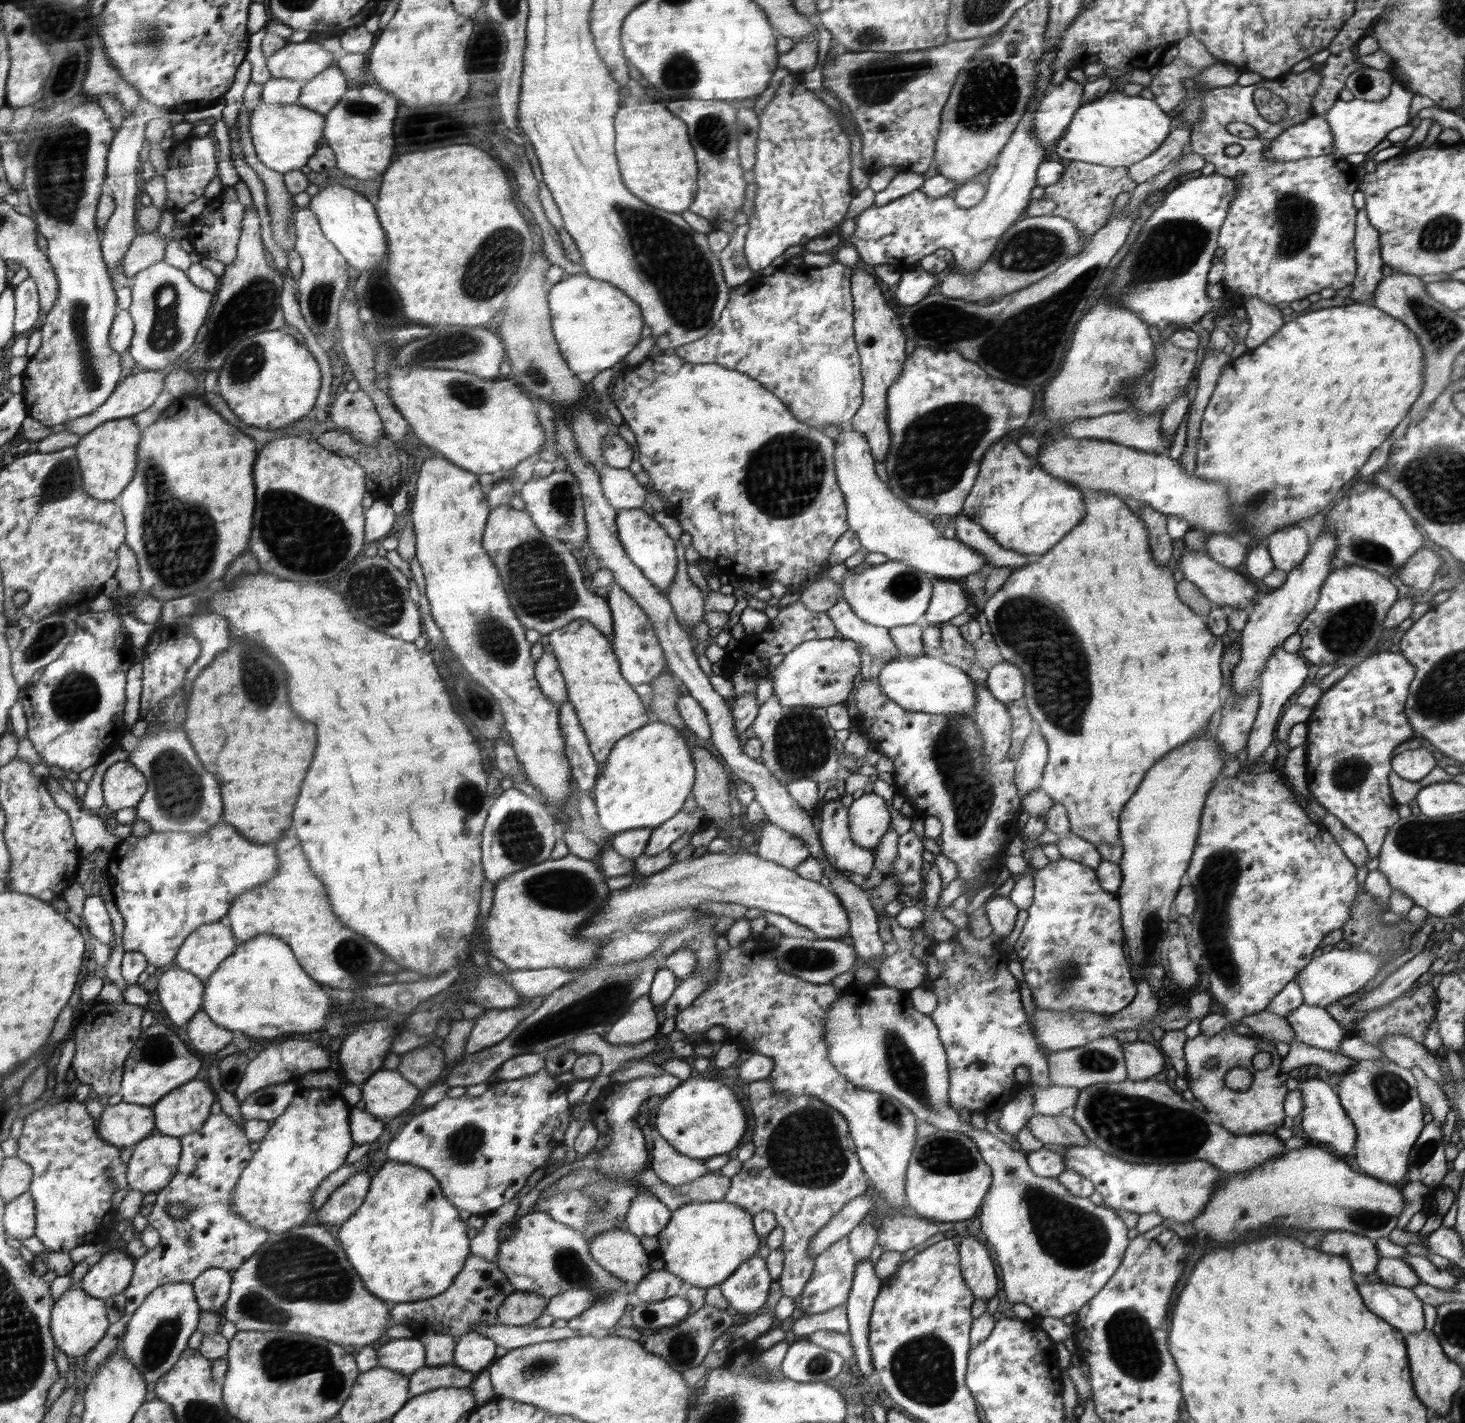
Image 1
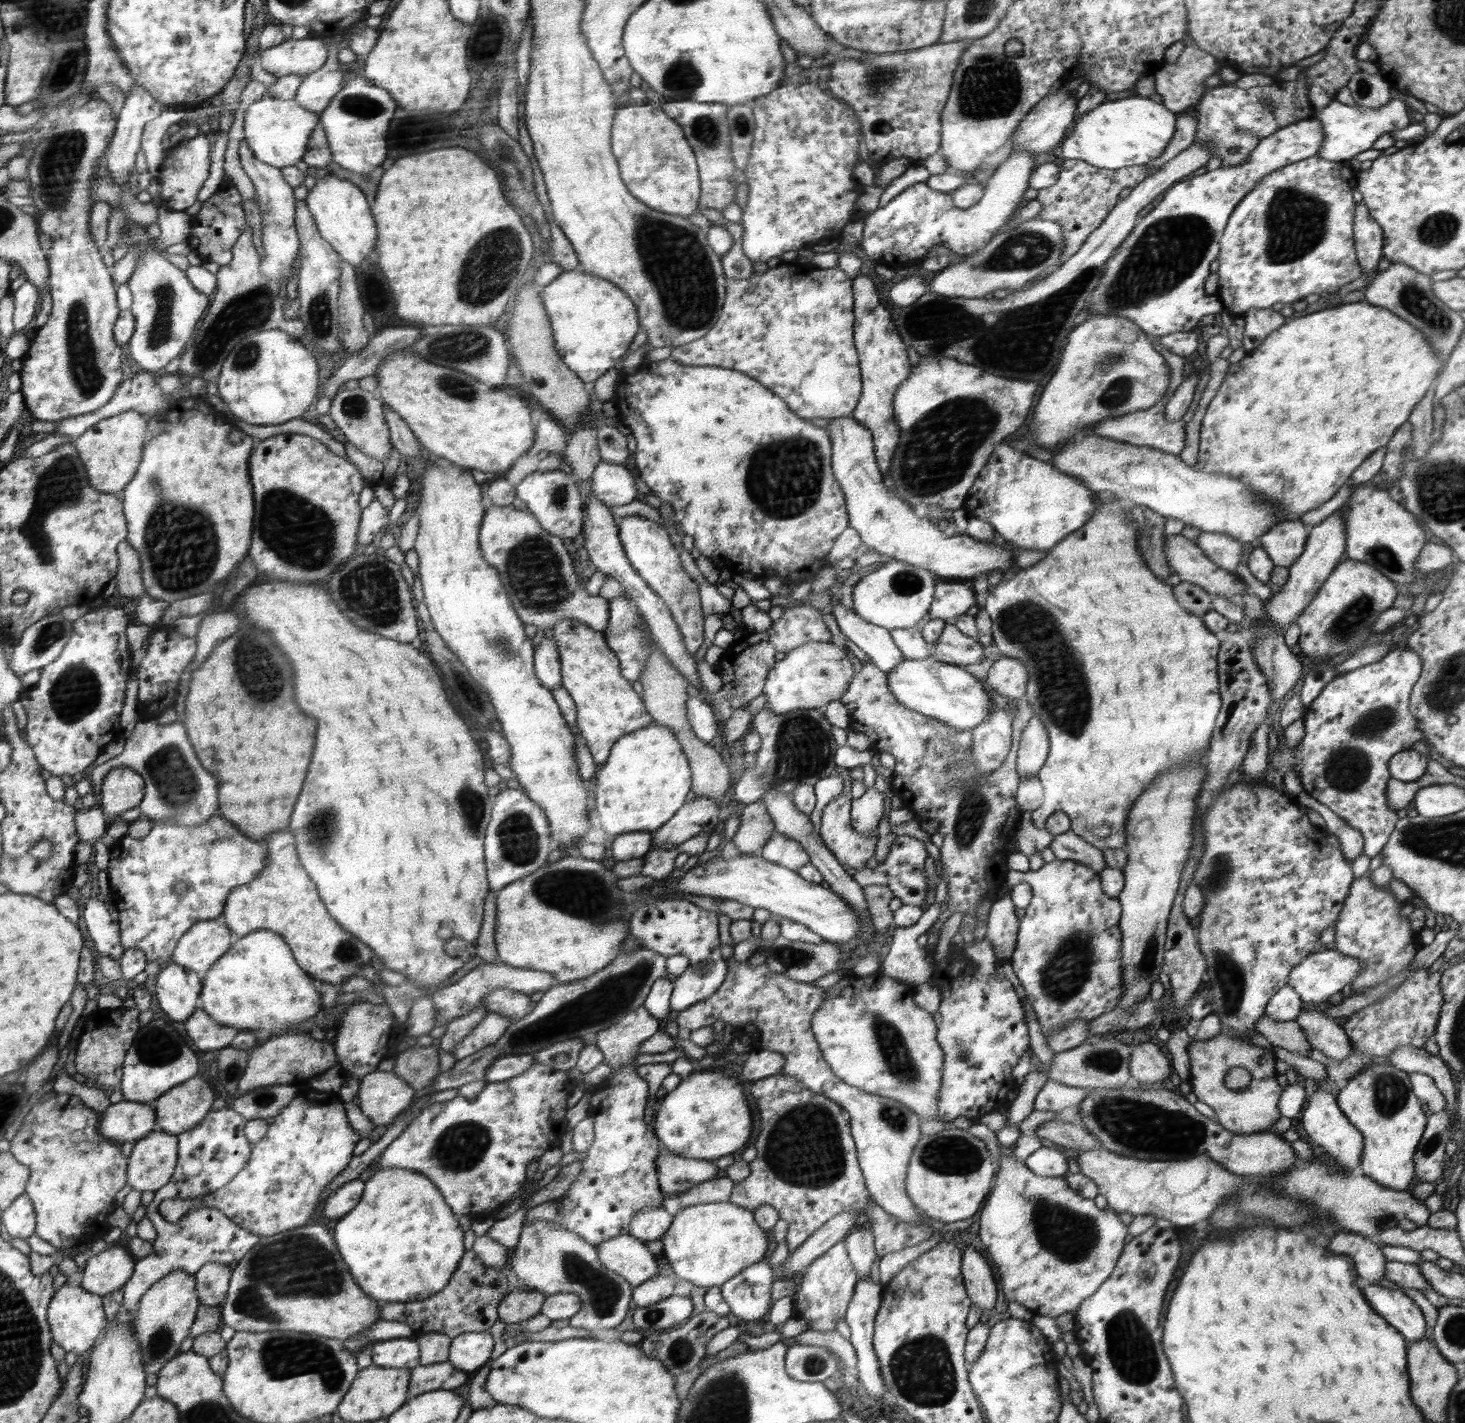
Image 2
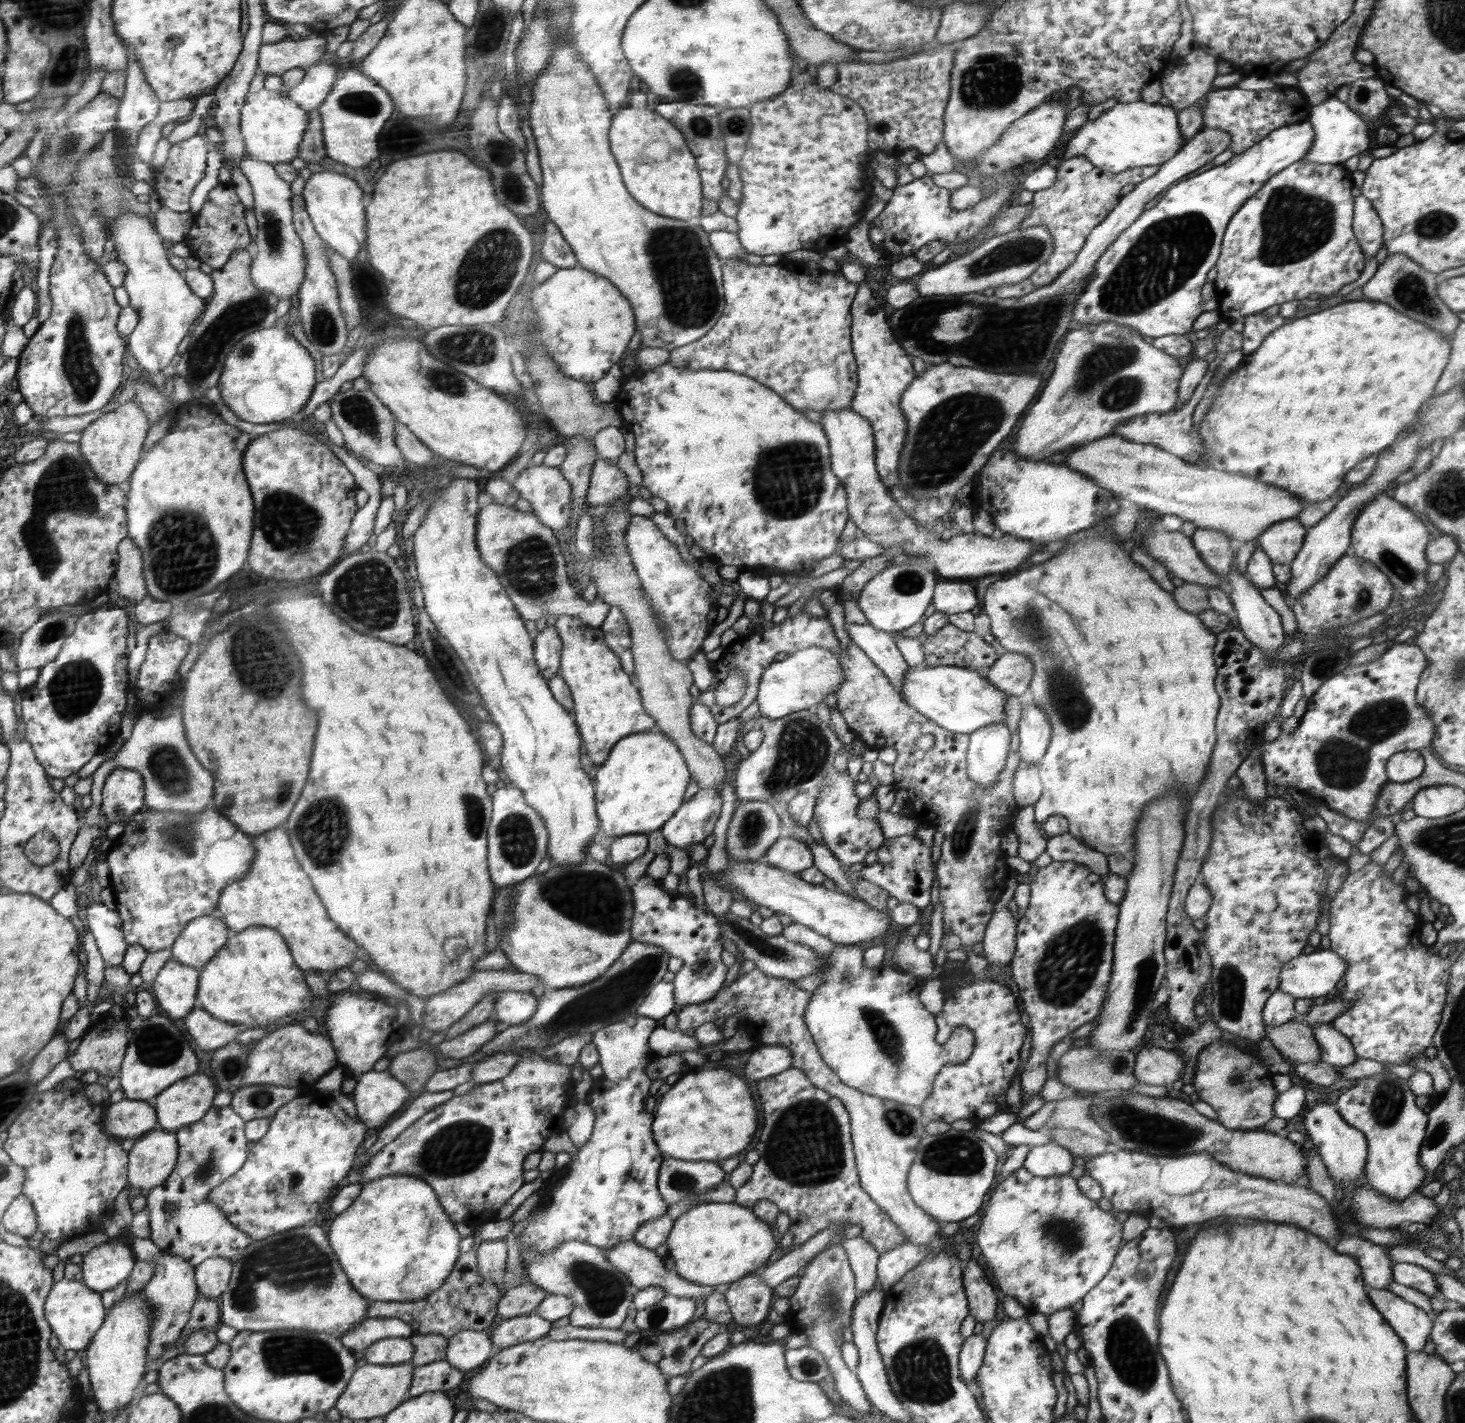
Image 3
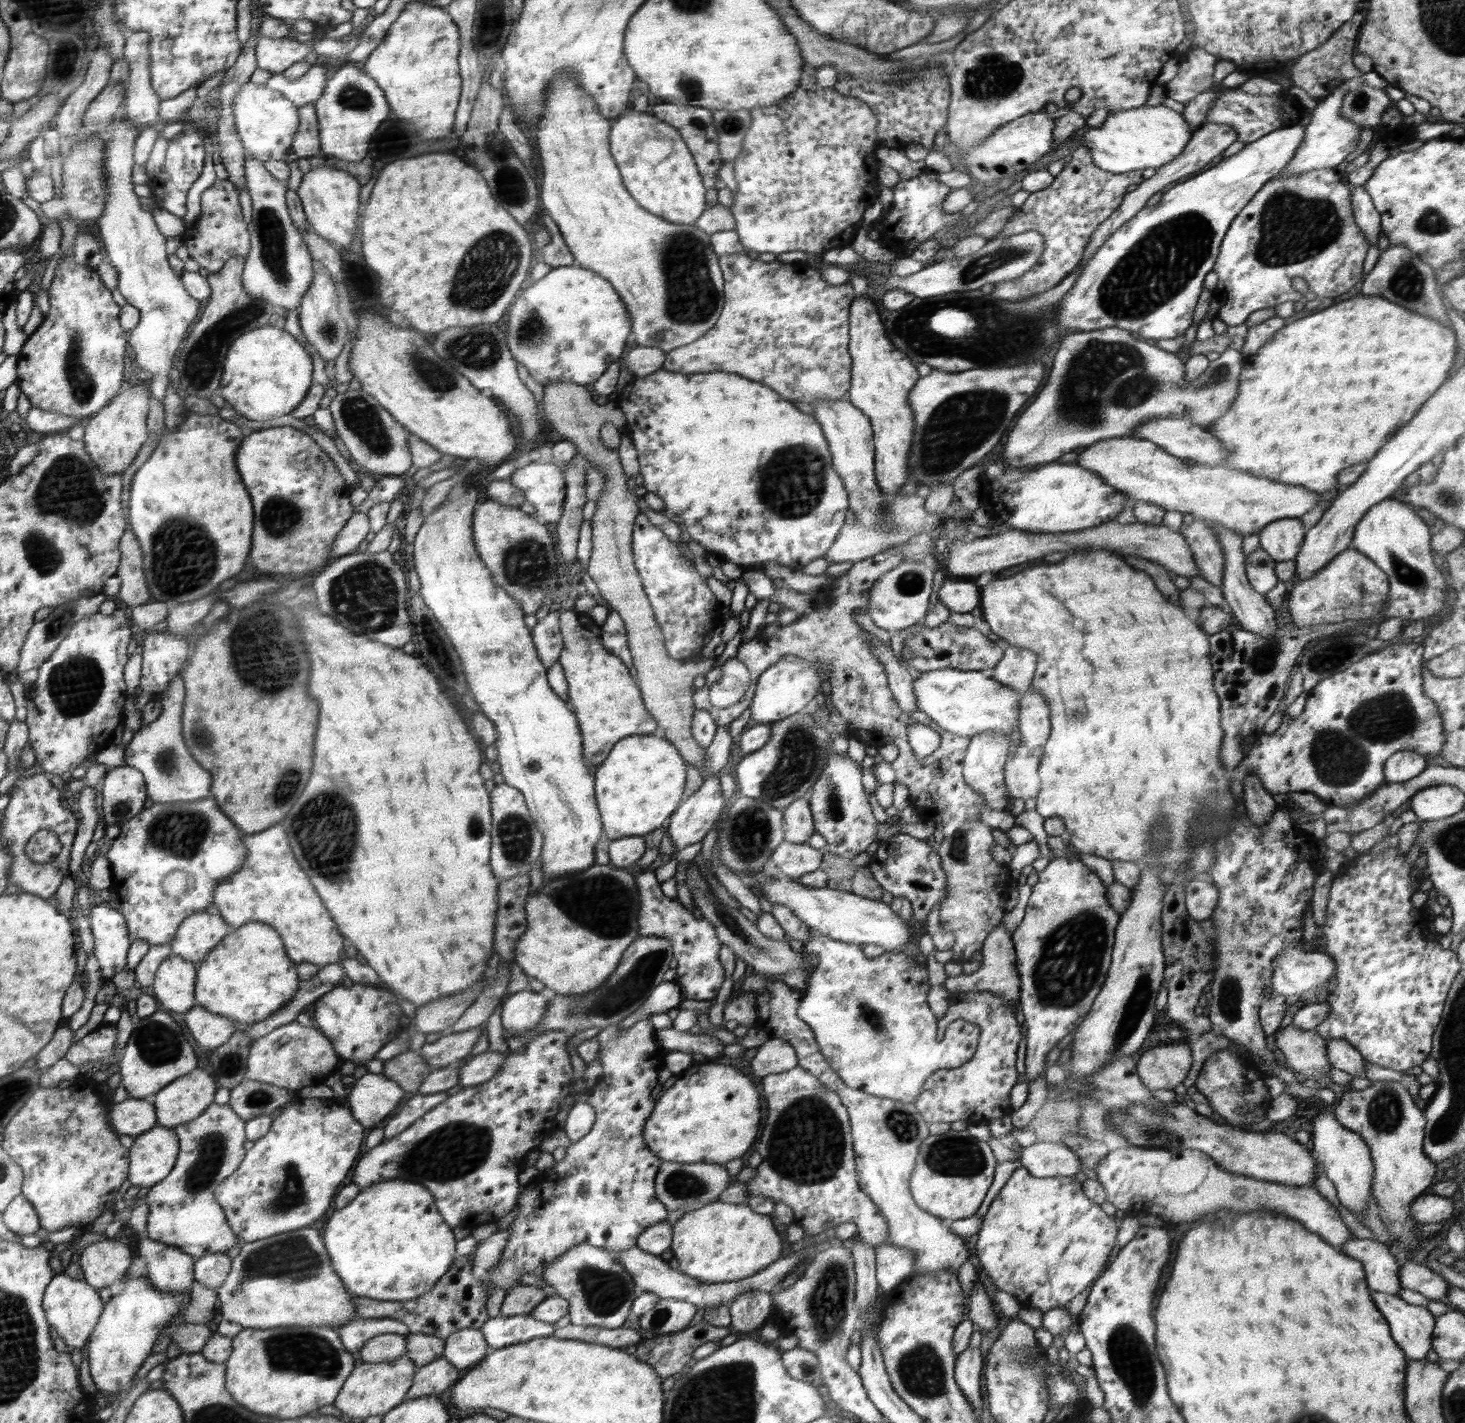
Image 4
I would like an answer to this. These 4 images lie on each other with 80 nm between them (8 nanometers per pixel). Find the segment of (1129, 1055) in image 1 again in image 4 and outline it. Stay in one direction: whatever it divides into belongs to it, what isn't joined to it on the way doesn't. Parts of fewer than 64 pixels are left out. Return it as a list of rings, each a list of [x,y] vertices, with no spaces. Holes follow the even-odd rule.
[[[1168,1041],[1141,1054],[1137,1075],[1150,1091],[1174,1090],[1188,1076],[1192,1061],[1187,1042]]]

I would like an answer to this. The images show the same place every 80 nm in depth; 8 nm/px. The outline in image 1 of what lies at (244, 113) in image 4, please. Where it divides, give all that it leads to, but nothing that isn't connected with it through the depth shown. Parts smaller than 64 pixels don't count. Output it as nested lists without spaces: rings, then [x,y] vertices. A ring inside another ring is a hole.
[[[260,102],[253,108],[250,119],[250,138],[255,148],[256,156],[268,168],[276,172],[296,171],[306,166],[313,154],[320,147],[325,126],[325,115],[292,104],[266,104]]]

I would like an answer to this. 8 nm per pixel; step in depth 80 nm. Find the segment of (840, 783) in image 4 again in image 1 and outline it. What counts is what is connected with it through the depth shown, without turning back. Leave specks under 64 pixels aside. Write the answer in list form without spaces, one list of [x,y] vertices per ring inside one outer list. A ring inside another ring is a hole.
[[[830,800],[821,808],[819,839],[828,862],[839,872],[869,876],[875,852],[851,839],[850,817],[840,800]]]

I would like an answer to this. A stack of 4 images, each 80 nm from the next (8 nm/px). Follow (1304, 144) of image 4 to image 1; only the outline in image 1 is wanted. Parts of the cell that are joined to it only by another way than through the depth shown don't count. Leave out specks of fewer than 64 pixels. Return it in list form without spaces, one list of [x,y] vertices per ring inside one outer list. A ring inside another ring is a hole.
[[[1396,82],[1391,86],[1391,93],[1385,96],[1379,101],[1369,101],[1369,100],[1358,100],[1353,99],[1350,101],[1344,101],[1338,99],[1322,117],[1328,126],[1330,126],[1330,132],[1333,134],[1333,157],[1346,157],[1348,154],[1367,154],[1380,144],[1386,135],[1394,130],[1395,128],[1408,125],[1412,122],[1410,118],[1410,102],[1412,100],[1414,93],[1404,85],[1398,84]]]

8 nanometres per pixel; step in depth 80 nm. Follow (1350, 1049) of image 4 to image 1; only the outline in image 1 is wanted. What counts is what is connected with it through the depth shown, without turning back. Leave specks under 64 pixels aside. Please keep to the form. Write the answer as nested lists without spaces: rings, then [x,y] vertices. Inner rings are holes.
[[[1302,1004],[1294,1012],[1290,1012],[1290,1016],[1286,1016],[1286,1021],[1290,1023],[1300,1042],[1330,1052],[1339,1052],[1340,1041],[1348,1035],[1326,1009],[1321,1007]]]

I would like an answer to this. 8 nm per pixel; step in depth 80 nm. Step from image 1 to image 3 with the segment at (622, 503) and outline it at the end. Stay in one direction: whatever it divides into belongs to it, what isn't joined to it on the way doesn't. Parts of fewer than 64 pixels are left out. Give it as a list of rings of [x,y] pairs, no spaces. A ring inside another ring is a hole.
[[[598,458],[593,465],[586,501],[590,506],[607,505],[622,499],[622,496],[626,501],[630,501],[628,488],[627,477],[614,461]]]

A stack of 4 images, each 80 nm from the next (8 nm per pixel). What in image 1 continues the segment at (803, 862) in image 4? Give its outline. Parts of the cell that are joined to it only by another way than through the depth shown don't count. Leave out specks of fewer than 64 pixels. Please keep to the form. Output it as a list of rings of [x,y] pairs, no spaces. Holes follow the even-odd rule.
[[[768,823],[759,834],[756,855],[764,860],[771,860],[795,870],[809,854],[804,840],[777,824]]]

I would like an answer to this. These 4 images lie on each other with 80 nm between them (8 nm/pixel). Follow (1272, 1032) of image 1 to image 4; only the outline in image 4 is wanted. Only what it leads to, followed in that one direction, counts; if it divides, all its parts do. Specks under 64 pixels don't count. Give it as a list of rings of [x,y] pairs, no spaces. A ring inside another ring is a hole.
[[[1288,1025],[1275,1032],[1276,1046],[1286,1057],[1287,1067],[1302,1072],[1307,1078],[1325,1087],[1330,1083],[1327,1040],[1316,1030],[1305,1031],[1297,1026]]]

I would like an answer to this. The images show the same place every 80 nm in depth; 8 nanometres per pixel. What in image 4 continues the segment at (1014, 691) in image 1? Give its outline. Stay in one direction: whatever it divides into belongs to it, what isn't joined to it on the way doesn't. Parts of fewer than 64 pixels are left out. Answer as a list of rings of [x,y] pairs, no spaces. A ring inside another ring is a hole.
[[[1006,646],[1008,647],[1007,652],[999,660],[999,664],[988,671],[988,674],[1022,695],[1033,681],[1037,656],[1027,648]]]

